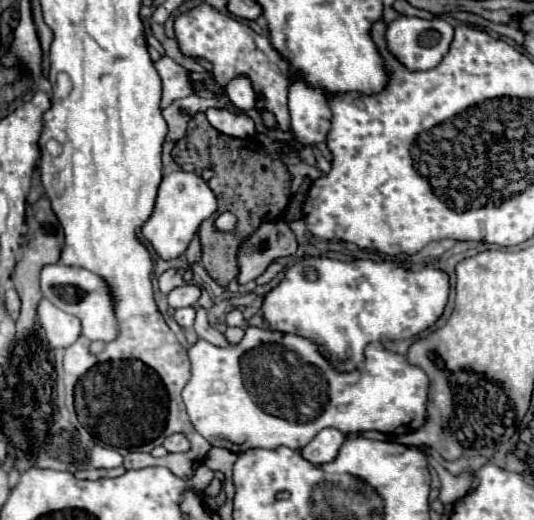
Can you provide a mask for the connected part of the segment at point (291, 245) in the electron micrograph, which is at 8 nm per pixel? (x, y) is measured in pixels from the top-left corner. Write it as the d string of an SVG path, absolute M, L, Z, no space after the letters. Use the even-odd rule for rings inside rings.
M285 221L261 223L257 231L239 247L237 283L245 285L257 279L275 259L289 257L295 251L297 241Z

